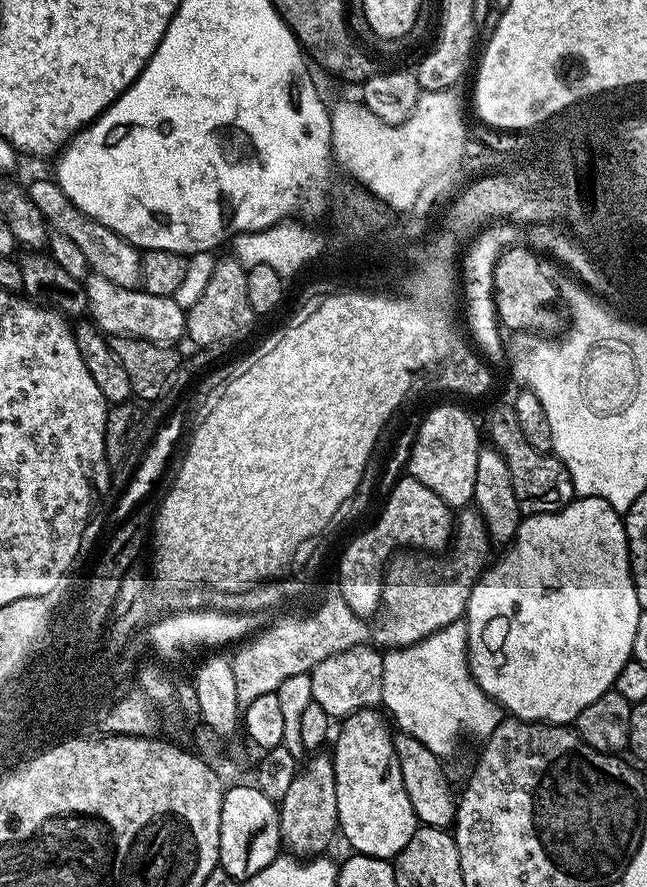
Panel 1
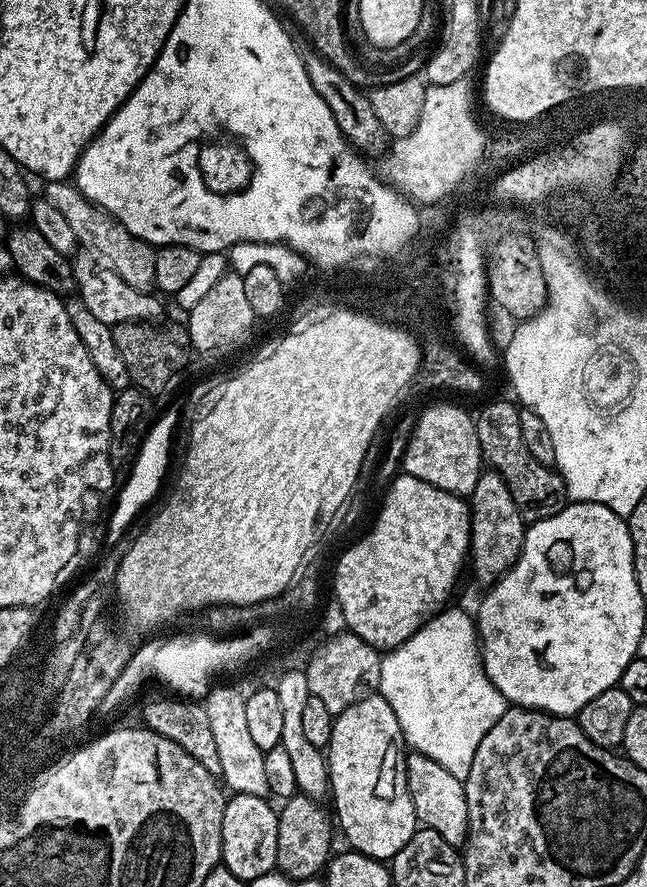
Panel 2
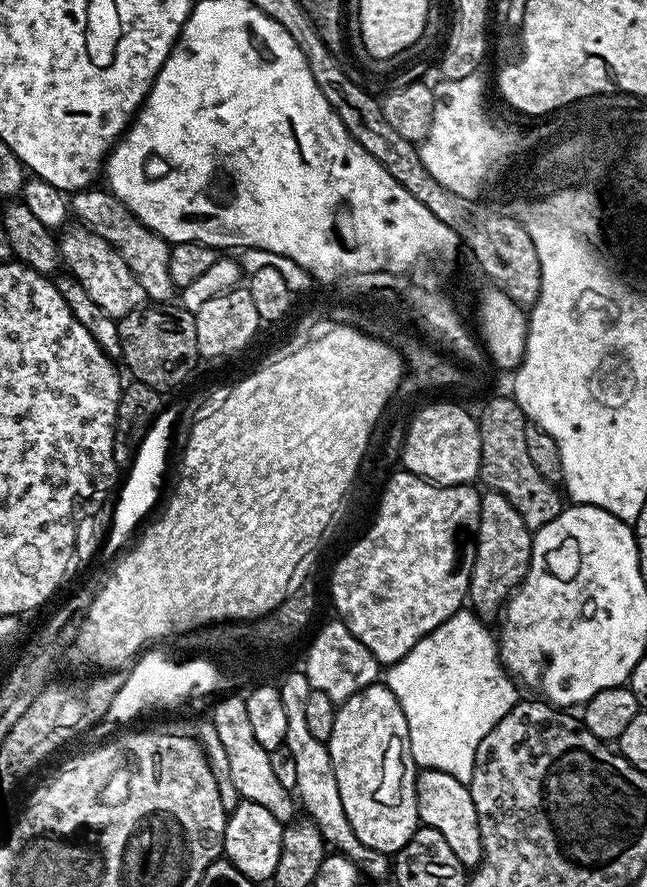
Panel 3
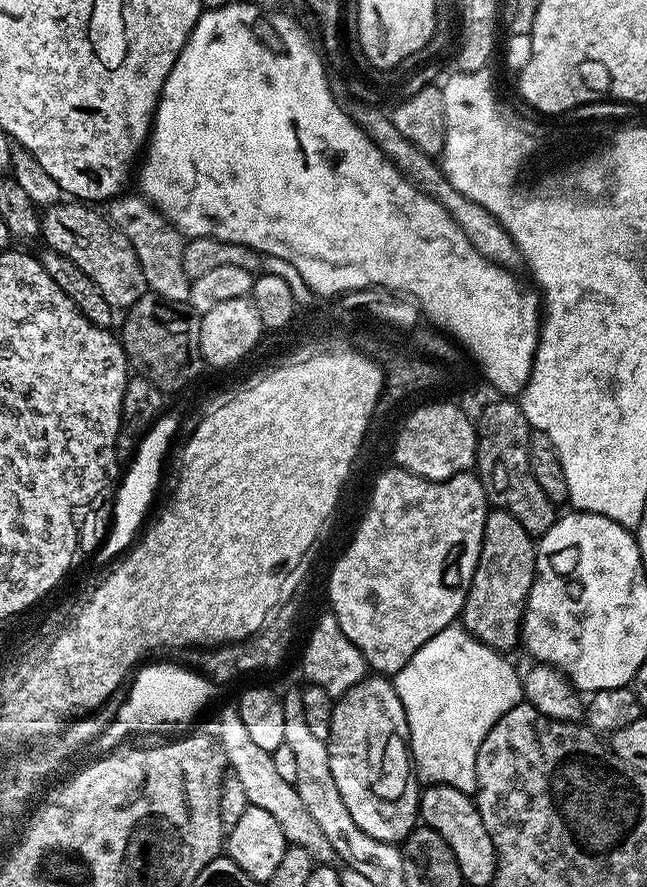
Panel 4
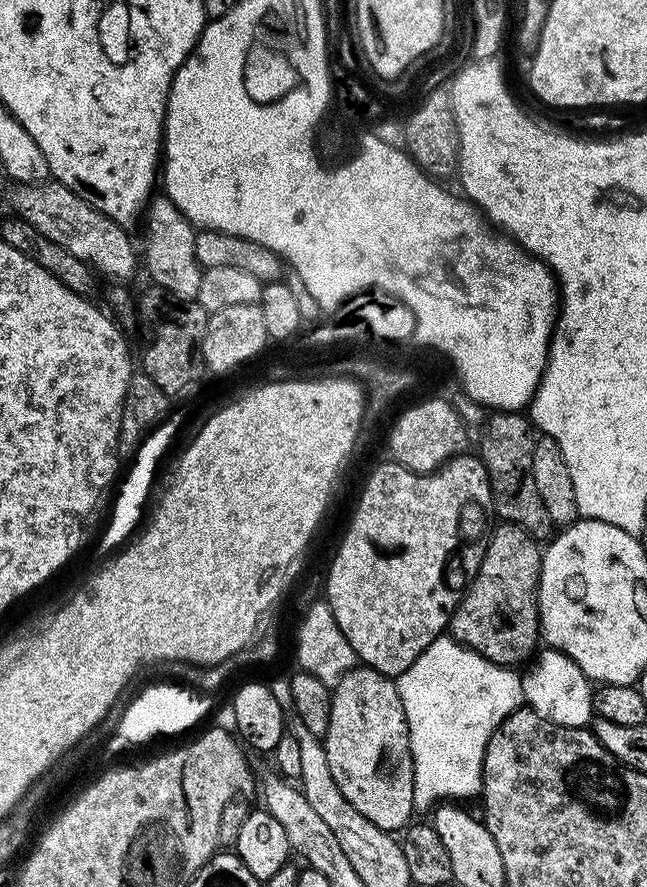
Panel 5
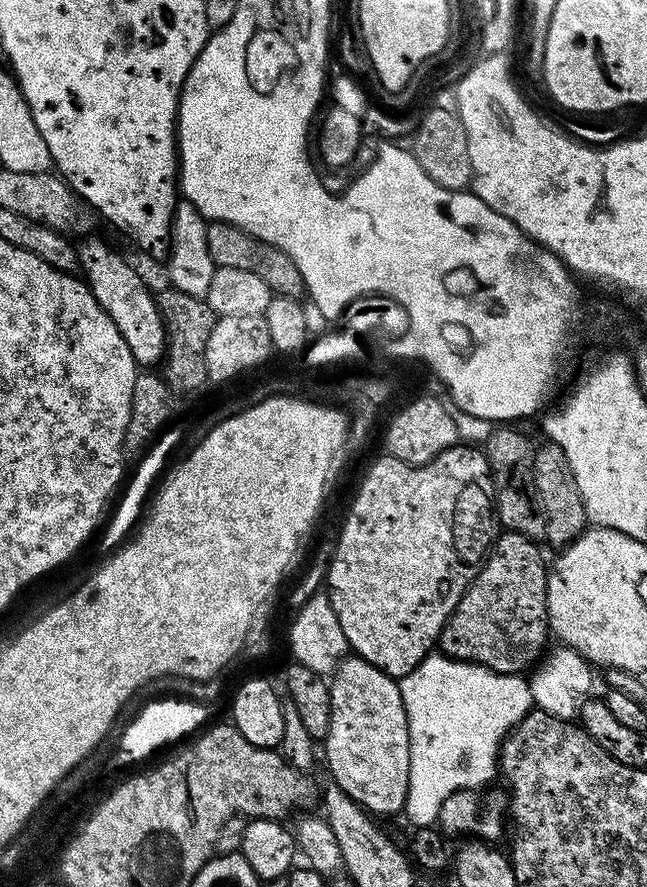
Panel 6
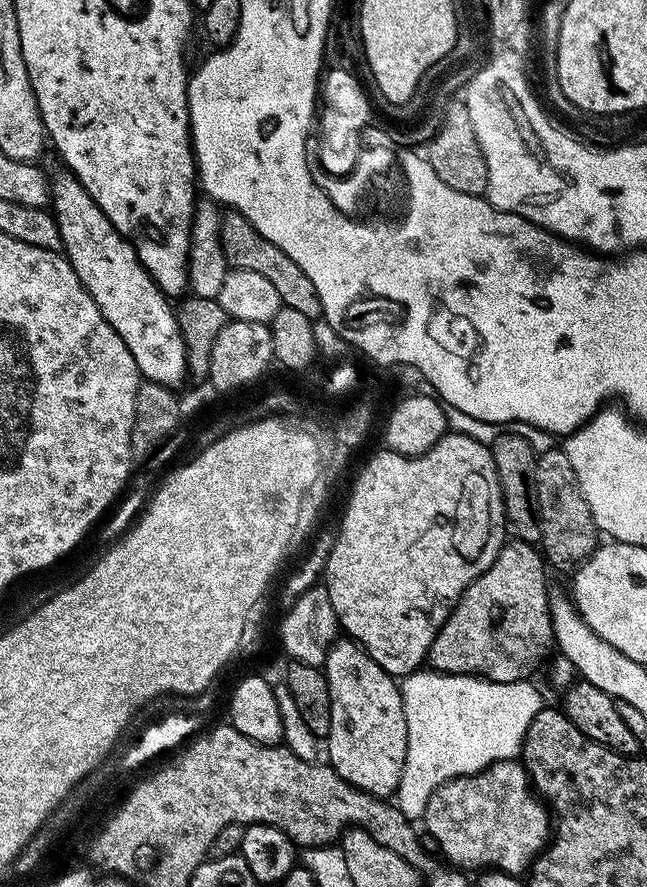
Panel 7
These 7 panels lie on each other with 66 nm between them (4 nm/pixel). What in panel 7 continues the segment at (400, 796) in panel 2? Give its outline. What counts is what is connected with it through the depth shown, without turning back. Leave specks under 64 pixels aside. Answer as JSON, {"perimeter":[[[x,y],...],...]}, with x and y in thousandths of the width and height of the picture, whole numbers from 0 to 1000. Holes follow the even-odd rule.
{"perimeter":[[[521,720],[512,726],[498,750],[501,763],[510,773],[510,823],[505,860],[536,884],[546,884],[573,897],[600,900],[611,894],[621,877],[621,864],[628,859],[628,805],[621,796],[618,772],[549,722]]]}

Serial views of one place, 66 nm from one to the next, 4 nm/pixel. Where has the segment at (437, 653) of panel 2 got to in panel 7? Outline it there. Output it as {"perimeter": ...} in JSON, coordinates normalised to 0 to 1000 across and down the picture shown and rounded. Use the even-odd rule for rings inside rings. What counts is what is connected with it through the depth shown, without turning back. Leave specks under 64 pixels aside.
{"perimeter":[[[645,755],[617,768],[621,796],[628,805],[628,859],[621,877],[609,894],[611,905],[620,909],[643,906],[645,917],[662,912],[665,895],[689,882],[709,875],[730,875],[771,857],[794,857],[805,851],[819,816],[835,804],[835,780],[821,766],[801,769],[764,769],[747,762],[725,762],[703,758]]]}

